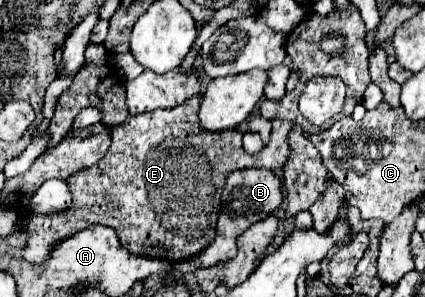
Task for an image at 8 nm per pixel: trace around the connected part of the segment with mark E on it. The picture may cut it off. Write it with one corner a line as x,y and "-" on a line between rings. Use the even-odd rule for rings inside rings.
193,96
181,106
175,106
169,110
153,110
139,116
129,116
123,124
115,126
111,130
113,142
105,158
95,166
67,180
69,190
73,194
71,210
49,214
49,216
33,214
27,218
27,224
23,226
23,230
27,232
23,258
31,264
43,264
49,260
49,254
53,252
53,246
57,246
57,242
63,242
65,238
77,234
79,230
91,224
111,226
117,232
121,246
125,246
131,254
161,258
167,262
181,262
203,252
215,238
215,226
217,226
217,216
221,208
221,192
229,172
251,168
251,166
271,168
271,170
275,170
277,166
283,168
289,156
287,132
291,128
291,122
273,118
269,144
261,152
249,154
243,150
239,130
207,132
201,128
197,112
199,112
199,98

